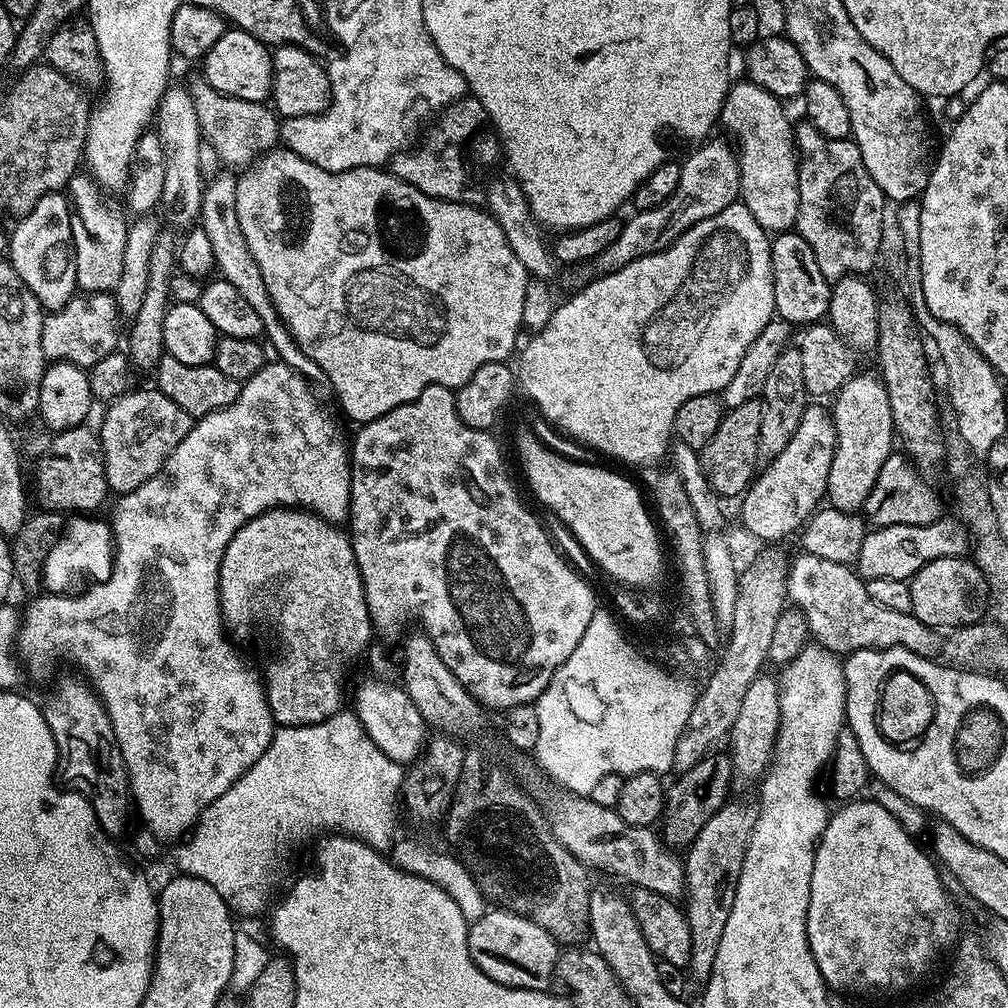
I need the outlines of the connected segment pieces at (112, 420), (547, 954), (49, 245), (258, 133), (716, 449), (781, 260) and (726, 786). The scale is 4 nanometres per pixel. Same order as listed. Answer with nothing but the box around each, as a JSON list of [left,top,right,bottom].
[[98,390,194,494],[468,906,561,992],[7,191,77,310],[190,78,281,170],[699,399,762,497],[771,230,832,326],[662,750,734,845]]

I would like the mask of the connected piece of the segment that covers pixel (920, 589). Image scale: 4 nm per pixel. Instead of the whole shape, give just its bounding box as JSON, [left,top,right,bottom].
[908,556,989,628]

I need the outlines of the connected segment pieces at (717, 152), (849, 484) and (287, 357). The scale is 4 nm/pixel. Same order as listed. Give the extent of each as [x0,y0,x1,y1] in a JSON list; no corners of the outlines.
[[598,143,740,273],[826,372,894,514],[198,174,333,398]]

